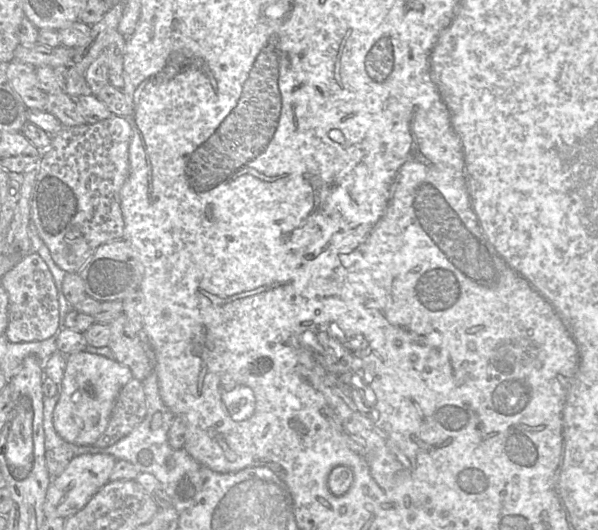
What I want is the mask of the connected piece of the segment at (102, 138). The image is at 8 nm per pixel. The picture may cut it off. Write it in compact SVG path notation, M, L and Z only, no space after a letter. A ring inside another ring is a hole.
M112 115L95 124L84 123L74 127L64 127L51 139L50 146L42 151L35 182L30 195L31 220L34 222L39 236L49 249L54 263L67 273L78 273L86 261L101 245L123 239L124 220L120 203L120 192L129 173L129 145L131 141L131 126L125 117Z

